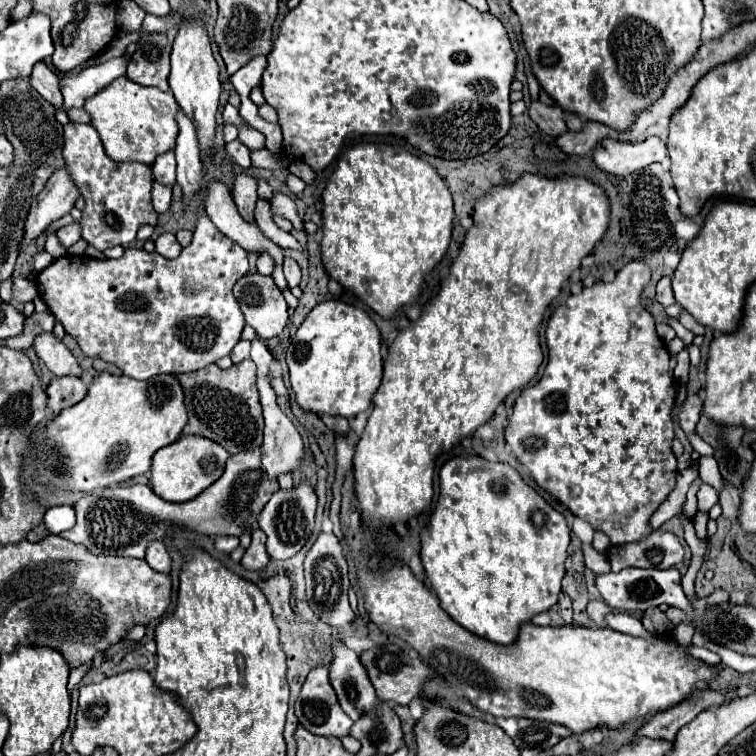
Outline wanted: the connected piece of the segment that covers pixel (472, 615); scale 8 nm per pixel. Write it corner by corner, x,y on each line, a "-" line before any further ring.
472,455
472,457
454,457
450,461
446,461
440,469
440,497
438,497
438,503
434,507
434,513
430,517
430,529
424,529
420,533
420,539
422,539
422,565
424,565
424,571
426,571
426,577
428,581
432,583
432,589
436,591
438,599
440,599
440,605
442,609
456,621
460,623
462,627
466,627
470,633
478,635
478,637
484,637
492,643
500,643
500,645
512,645
518,637
518,629
522,623
530,621
534,615
542,613
542,611
548,611
552,605
556,605
558,601
558,595
562,593
562,587
560,587
560,581
564,577
564,561
568,557
566,549
568,549
568,543
570,543
570,529
566,525
566,519
556,511
552,509
532,487
528,487
522,477
506,463
492,463
492,461
486,461
478,455

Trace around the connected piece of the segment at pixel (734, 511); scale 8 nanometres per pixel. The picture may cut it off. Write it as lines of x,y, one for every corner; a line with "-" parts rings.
724,483
724,489
720,491
720,505
722,505
722,517
726,517
728,521
736,521
740,507
740,491

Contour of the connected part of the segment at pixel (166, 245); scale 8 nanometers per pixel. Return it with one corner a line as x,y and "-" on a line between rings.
164,233
164,235
160,235
154,243
156,243
156,251
158,251
160,255
168,257
168,259
178,257
178,255
180,255
180,251
182,251
180,243
176,241
176,237
174,237
172,233

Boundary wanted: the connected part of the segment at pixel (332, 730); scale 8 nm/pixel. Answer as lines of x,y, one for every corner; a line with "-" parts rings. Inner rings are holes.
326,665
314,667
308,673
294,703
294,711
300,725
314,735
332,735
340,739
350,733
350,727
354,723
338,705

